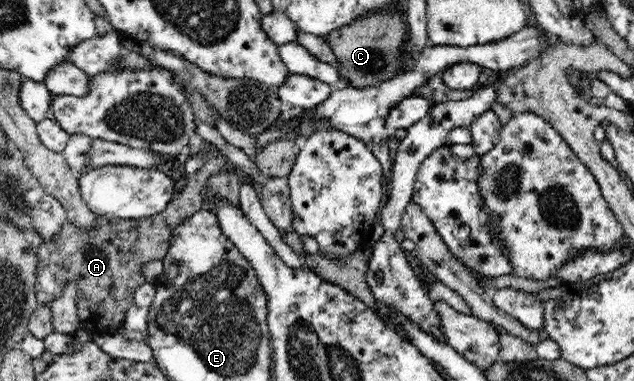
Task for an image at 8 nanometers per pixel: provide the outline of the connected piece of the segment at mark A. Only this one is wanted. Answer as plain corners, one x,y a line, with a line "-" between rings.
224,155
209,158
167,207
151,217
128,220
98,216
92,229
64,224
54,240
45,241
36,249
39,258
35,284
38,303
47,305
57,299
65,283
74,281
80,329
93,337
117,332
124,323
127,310
133,305
134,293
146,282
142,267
166,256
174,229
186,217
201,210
205,183
213,175
228,168
231,166

